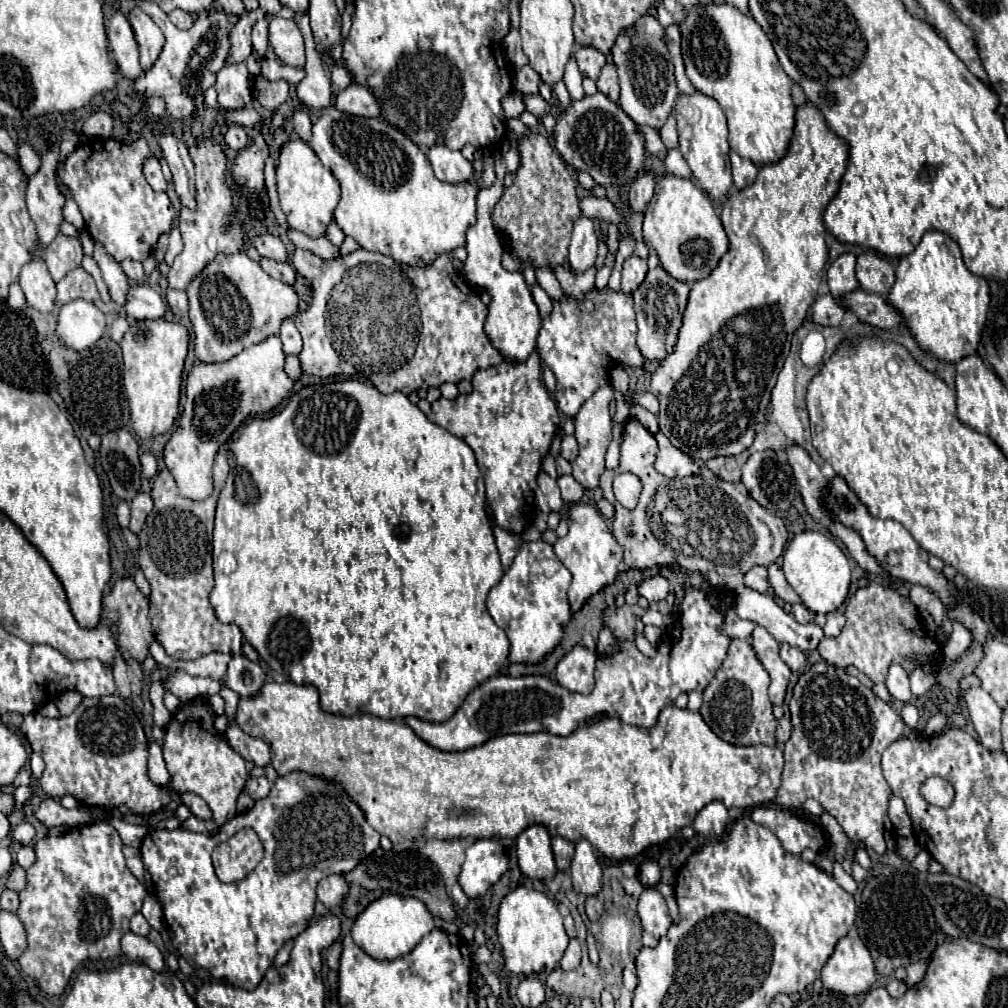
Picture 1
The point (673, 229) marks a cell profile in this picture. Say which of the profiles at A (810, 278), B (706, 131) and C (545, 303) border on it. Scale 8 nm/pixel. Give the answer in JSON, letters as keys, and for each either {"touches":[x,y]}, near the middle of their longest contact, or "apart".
{"A":{"touches":[723,254]},"B":{"touches":[707,194]},"C":"apart"}

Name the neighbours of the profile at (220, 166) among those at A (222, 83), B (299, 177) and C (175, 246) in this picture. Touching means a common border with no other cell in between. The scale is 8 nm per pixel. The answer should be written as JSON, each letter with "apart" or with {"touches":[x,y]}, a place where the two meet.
{"A":"apart","B":"apart","C":{"touches":[182,242]}}

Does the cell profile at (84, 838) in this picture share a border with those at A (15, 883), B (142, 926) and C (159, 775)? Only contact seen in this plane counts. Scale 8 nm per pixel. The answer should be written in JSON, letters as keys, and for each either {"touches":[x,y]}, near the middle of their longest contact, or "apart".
{"A":{"touches":[26,881]},"B":{"touches":[131,917]},"C":"apart"}

